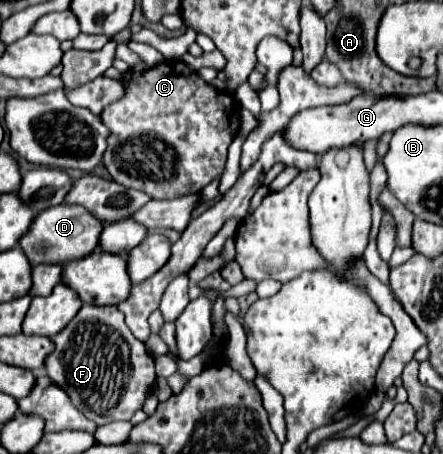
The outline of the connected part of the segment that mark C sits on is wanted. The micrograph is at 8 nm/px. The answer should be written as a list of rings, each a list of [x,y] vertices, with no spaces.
[[[167,59],[159,67],[151,67],[139,75],[125,73],[123,81],[127,85],[125,97],[119,103],[105,107],[101,113],[103,123],[111,131],[103,163],[113,181],[143,191],[151,199],[179,199],[179,195],[193,195],[213,179],[221,177],[227,159],[227,147],[239,131],[241,105],[235,97],[205,83],[179,59]]]

